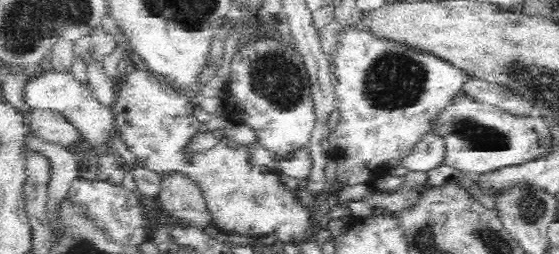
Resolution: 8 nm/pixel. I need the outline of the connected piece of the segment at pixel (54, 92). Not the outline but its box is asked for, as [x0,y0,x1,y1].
[24,69,124,184]

